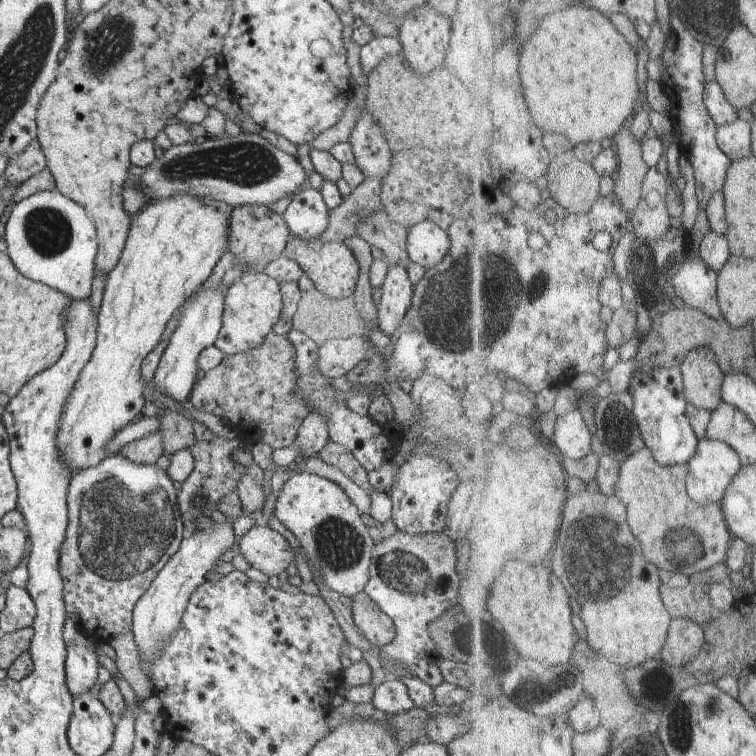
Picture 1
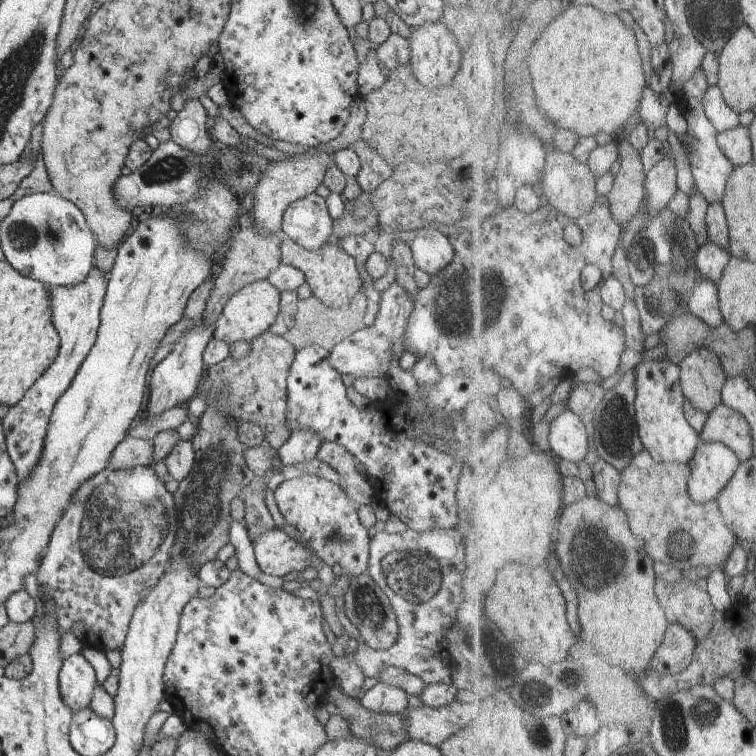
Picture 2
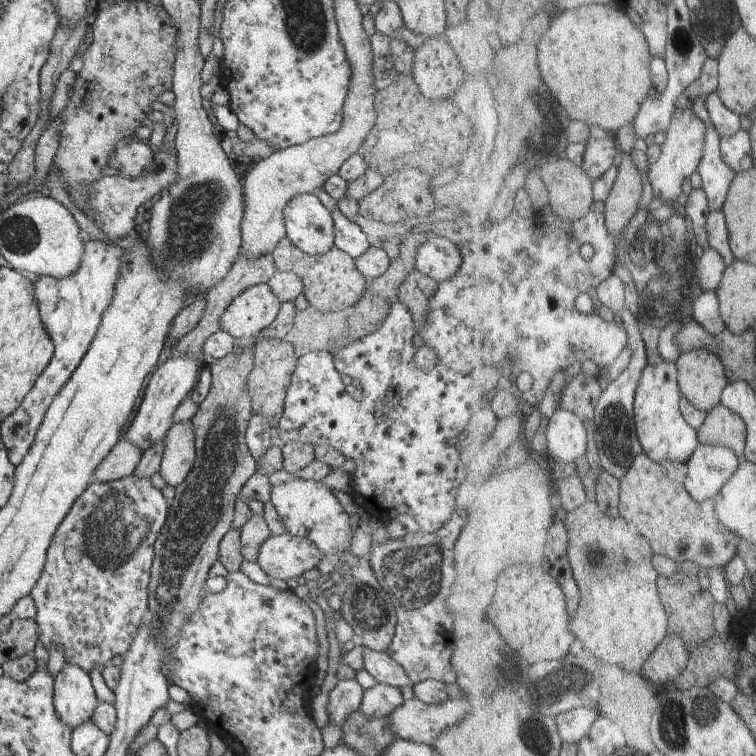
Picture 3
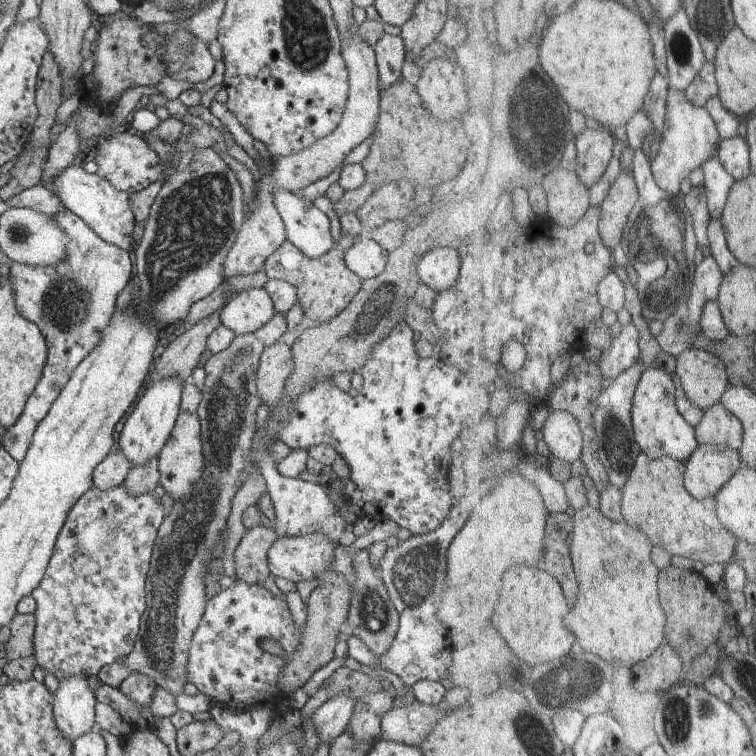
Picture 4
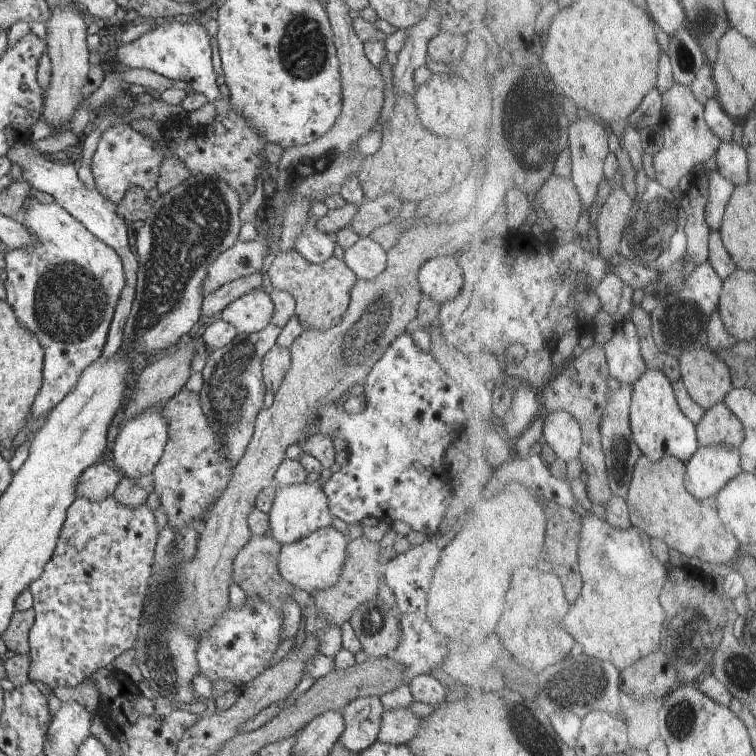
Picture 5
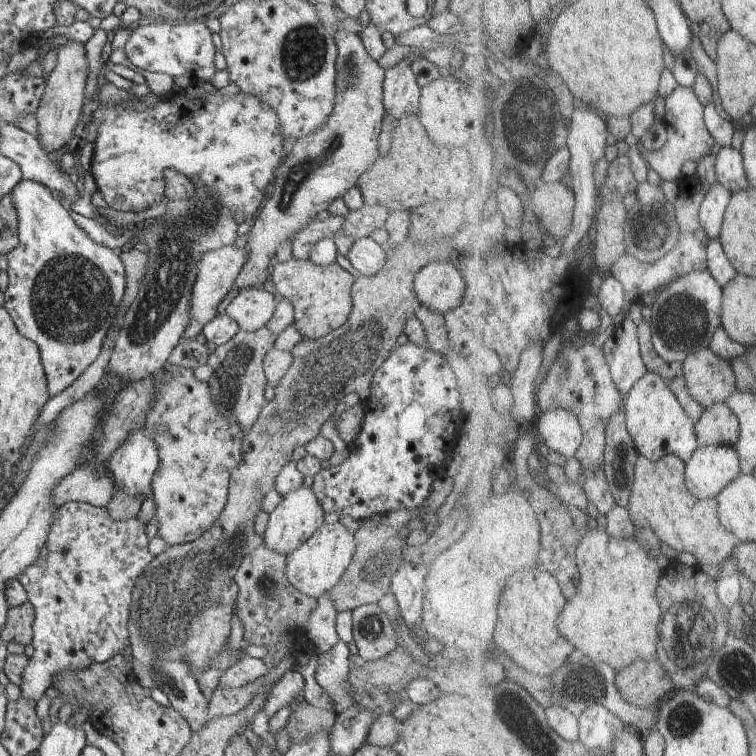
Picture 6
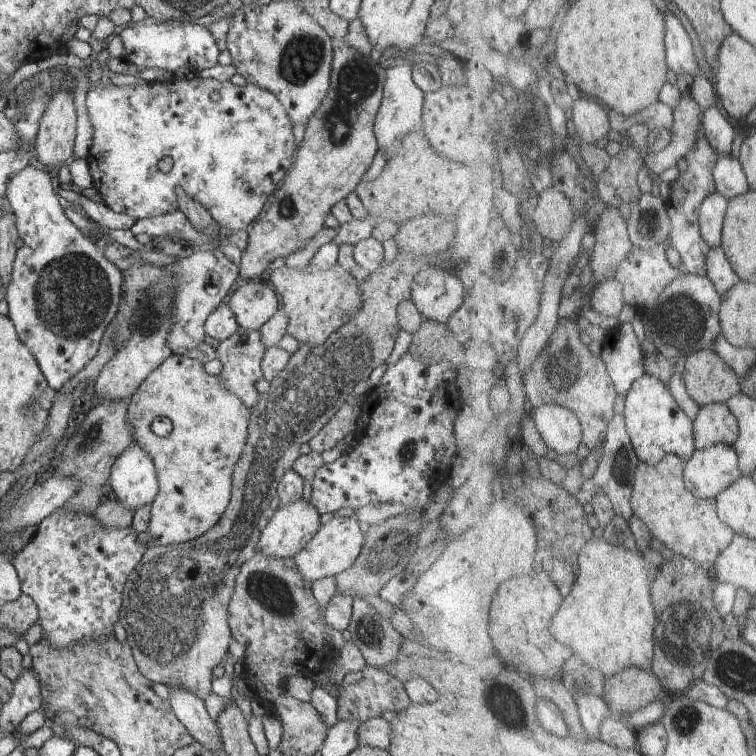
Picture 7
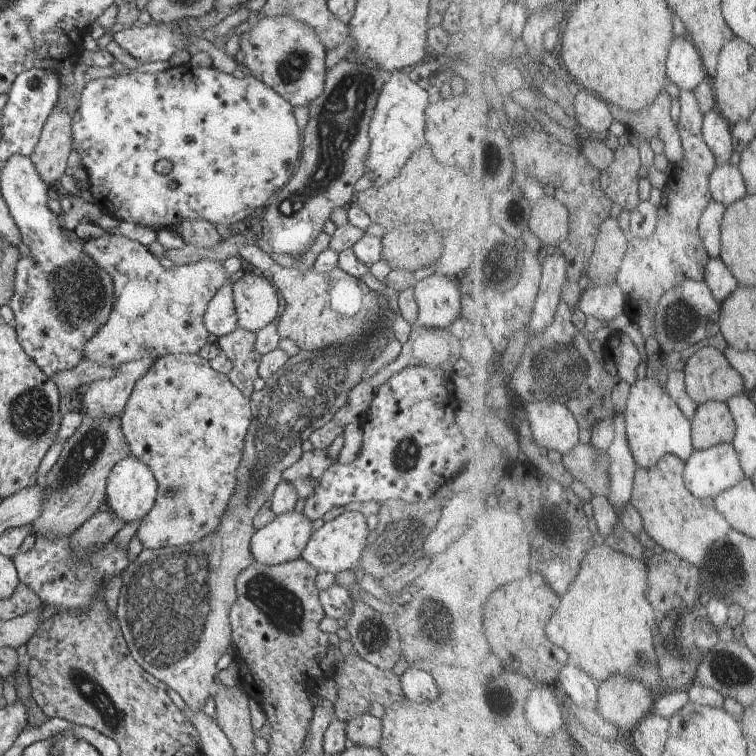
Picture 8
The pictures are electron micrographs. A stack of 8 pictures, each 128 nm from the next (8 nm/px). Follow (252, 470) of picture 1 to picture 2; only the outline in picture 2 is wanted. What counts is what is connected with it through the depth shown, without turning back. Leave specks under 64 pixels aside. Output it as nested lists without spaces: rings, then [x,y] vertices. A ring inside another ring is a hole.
[[[256,477],[240,495],[245,502],[245,528],[247,537],[254,542],[258,536],[270,532],[277,527],[266,506],[264,492],[267,488],[267,478]]]

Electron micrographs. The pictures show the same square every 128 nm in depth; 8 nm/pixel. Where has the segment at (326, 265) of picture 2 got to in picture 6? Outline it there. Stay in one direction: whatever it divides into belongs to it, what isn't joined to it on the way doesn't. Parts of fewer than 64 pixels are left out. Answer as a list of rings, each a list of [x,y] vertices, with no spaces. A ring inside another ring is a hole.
[[[290,259],[273,263],[272,282],[277,297],[284,297],[294,307],[295,327],[302,339],[320,339],[334,329],[340,328],[349,319],[352,311],[352,285],[355,277],[338,263],[318,266],[310,259]]]

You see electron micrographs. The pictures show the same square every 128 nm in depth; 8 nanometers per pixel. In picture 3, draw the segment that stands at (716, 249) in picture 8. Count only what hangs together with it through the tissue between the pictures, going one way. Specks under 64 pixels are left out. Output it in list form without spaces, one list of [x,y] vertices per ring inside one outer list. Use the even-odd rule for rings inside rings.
[[[698,100],[695,108],[702,116],[702,120],[706,120],[710,126],[706,156],[699,172],[704,180],[704,189],[709,194],[713,212],[724,211],[734,181],[738,178],[738,172],[726,162],[723,149],[724,136],[712,120],[708,101]]]

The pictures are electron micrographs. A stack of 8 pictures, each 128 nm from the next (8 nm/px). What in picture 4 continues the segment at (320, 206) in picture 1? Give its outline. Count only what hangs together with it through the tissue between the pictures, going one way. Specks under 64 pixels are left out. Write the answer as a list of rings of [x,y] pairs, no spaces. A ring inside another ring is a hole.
[[[285,189],[278,190],[274,199],[276,209],[285,225],[287,240],[305,256],[318,259],[335,247],[334,238],[332,238],[330,231],[331,222],[324,212],[314,206],[313,202],[302,198],[300,194],[296,196],[292,191]]]

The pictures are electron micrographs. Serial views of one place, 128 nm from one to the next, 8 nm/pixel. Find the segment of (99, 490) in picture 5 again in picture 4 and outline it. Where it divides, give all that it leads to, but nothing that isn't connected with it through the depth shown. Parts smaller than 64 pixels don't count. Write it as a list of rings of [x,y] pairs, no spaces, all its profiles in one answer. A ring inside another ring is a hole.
[[[120,450],[110,452],[110,455],[94,468],[93,487],[108,491],[123,485],[132,467],[133,465]]]

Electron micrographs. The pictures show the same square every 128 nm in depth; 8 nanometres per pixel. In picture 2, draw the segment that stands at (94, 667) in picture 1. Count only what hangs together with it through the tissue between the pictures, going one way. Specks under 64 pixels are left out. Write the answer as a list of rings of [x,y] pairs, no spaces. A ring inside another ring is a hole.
[[[81,652],[63,660],[59,674],[60,696],[73,713],[91,708],[96,683],[94,668]]]

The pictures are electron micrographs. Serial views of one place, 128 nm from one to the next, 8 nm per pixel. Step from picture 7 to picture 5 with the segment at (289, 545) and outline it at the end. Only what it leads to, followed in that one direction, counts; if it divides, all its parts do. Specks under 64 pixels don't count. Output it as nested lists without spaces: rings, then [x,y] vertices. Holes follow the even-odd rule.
[[[300,483],[290,486],[276,485],[275,498],[269,512],[270,534],[276,542],[294,544],[320,528],[332,525],[333,514],[328,508],[328,498],[317,484]]]

